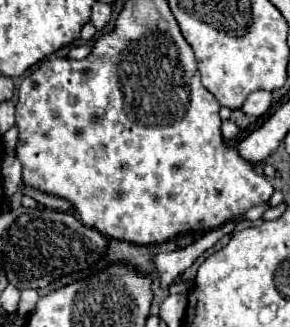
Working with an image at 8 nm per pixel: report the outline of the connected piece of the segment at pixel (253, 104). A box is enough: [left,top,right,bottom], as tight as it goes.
[240,91,272,117]

